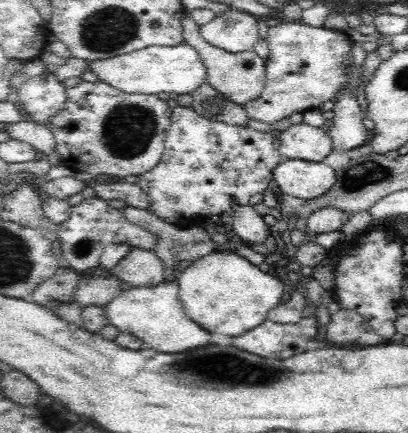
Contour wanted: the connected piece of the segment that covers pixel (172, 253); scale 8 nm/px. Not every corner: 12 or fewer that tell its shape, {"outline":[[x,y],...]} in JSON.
{"outline":[[145,209],[120,211],[158,238],[154,252],[173,281],[179,261],[213,253],[205,228],[177,228]]}

